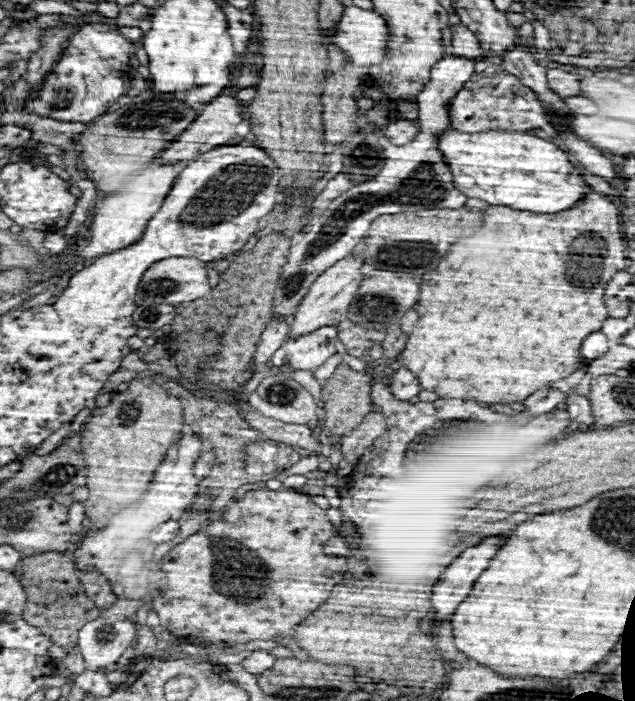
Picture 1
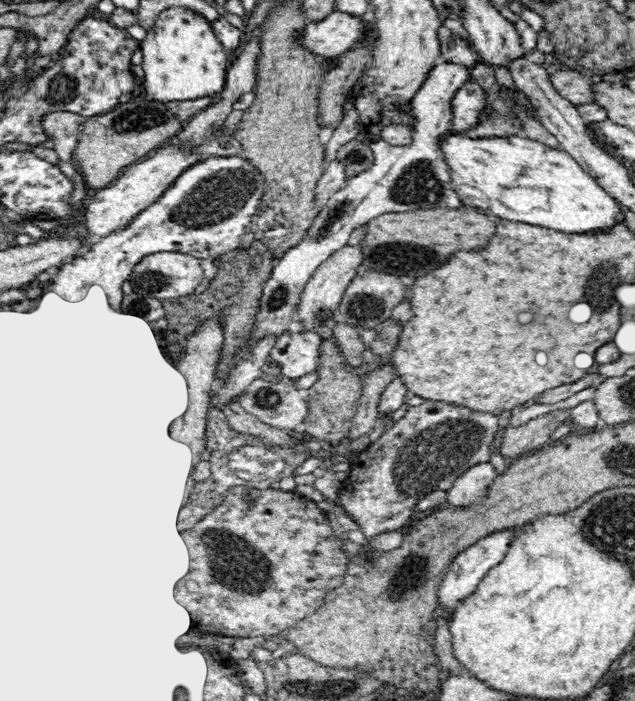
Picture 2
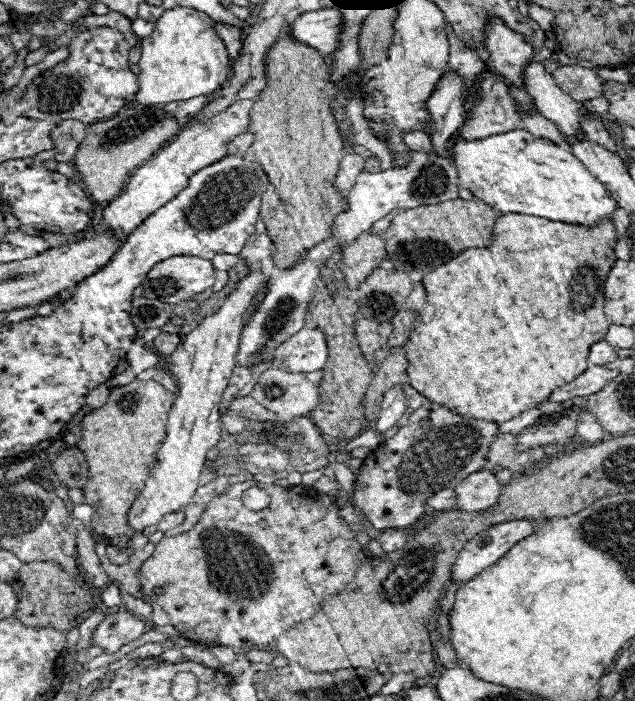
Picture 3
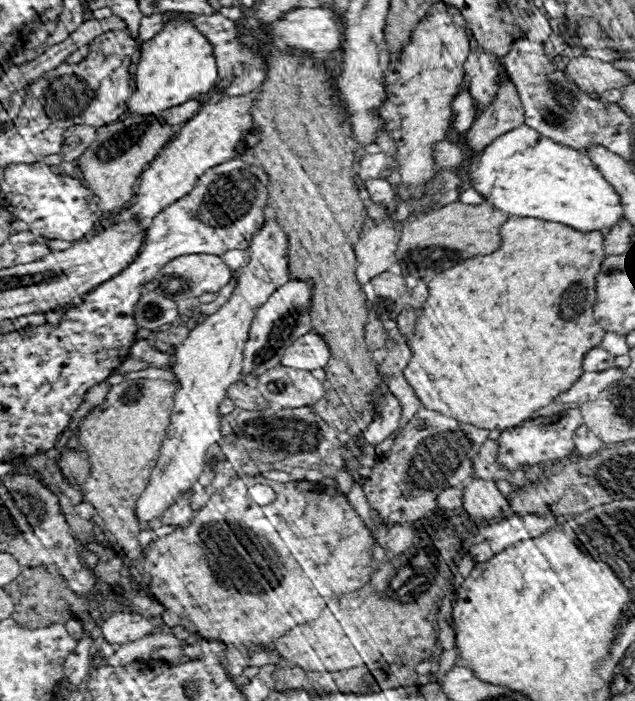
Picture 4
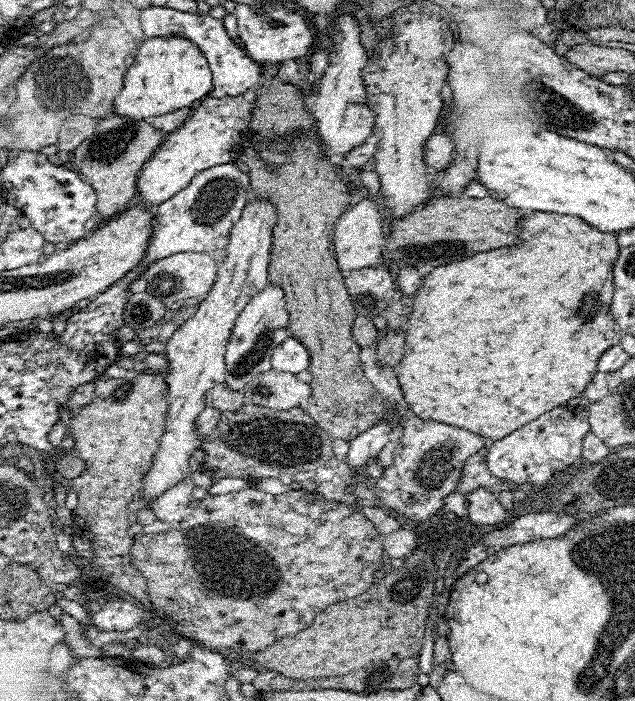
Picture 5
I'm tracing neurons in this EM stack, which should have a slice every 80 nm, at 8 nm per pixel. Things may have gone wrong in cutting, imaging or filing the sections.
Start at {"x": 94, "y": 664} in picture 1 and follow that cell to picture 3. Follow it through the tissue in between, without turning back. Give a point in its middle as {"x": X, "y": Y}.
{"x": 118, "y": 628}

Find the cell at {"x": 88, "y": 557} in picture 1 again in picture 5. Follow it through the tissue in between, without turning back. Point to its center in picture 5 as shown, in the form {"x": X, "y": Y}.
{"x": 197, "y": 349}

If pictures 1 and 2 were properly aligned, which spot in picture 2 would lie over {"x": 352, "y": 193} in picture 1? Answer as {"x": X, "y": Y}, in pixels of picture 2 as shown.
{"x": 339, "y": 195}

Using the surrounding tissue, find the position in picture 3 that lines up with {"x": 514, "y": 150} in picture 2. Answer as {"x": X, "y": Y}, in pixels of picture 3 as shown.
{"x": 512, "y": 143}

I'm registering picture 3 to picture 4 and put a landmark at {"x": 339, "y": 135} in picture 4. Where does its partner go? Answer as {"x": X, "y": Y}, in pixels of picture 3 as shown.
{"x": 329, "y": 133}

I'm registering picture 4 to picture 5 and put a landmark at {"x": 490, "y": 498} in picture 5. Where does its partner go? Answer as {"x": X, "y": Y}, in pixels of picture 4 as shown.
{"x": 492, "y": 495}

